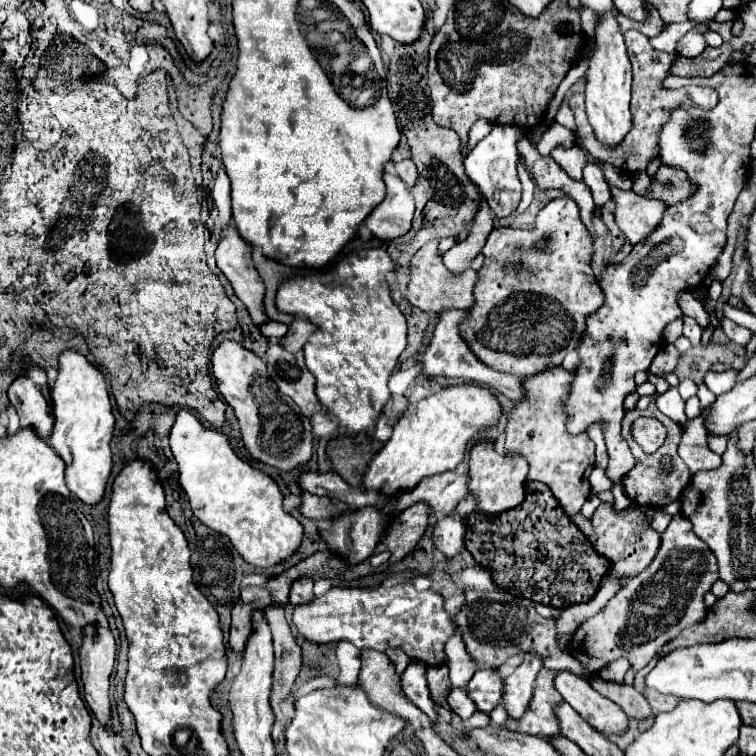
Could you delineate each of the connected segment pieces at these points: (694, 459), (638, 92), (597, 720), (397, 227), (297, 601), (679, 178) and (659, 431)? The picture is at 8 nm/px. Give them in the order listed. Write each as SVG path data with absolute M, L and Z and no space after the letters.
M702 416L688 418L682 434L682 442L678 446L680 458L690 466L690 472L698 470L712 470L722 464L722 458L718 454L712 454L712 450L706 444L706 426Z
M628 30L624 32L624 40L630 42L630 62L634 68L634 82L632 82L632 116L634 116L634 128L632 134L638 134L638 142L622 142L622 146L616 146L616 154L604 160L610 162L614 168L626 172L628 176L634 176L638 172L644 172L646 166L658 158L660 154L660 146L658 146L658 132L660 128L668 122L670 114L678 108L690 110L692 106L700 106L704 110L712 110L718 102L718 94L710 87L702 87L691 85L682 89L665 89L660 86L662 78L666 78L670 74L670 66L674 64L674 60L678 58L676 52L660 52L654 50L650 40L636 32L636 30Z
M568 670L558 672L554 680L562 698L582 716L586 718L596 730L608 734L624 734L628 730L628 716L624 710L596 692L588 680L574 676Z
M388 172L384 174L384 184L384 200L366 218L370 232L382 242L408 234L414 216L414 198L410 194L410 188L398 176L392 176Z
M300 578L300 582L296 582L296 586L292 586L290 604L292 604L292 606L310 604L310 602L314 600L314 590L312 590L312 586L314 586L312 578Z
M662 164L658 170L658 178L652 180L650 198L664 198L664 202L672 206L690 198L694 192L696 192L696 186L690 182L684 170Z
M636 418L632 424L632 438L648 452L656 452L666 438L666 428L656 418Z

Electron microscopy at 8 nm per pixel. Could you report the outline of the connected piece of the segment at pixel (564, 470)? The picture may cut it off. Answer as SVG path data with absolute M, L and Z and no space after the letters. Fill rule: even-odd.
M552 366L552 370L544 370L532 378L524 380L524 388L528 390L528 398L510 412L506 426L506 452L520 454L526 458L530 472L528 480L538 480L550 486L554 498L560 502L568 516L580 512L582 504L590 496L588 476L594 468L594 442L588 434L580 434L576 438L568 436L564 430L566 414L564 414L564 398L568 396L568 386L572 382L572 374L562 366ZM552 470L560 472L558 482L552 478Z

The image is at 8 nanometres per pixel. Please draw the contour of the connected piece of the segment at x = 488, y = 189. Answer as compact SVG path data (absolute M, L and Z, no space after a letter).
M492 124L492 130L488 136L484 136L464 158L464 170L466 176L478 186L482 196L486 198L490 210L496 216L508 216L518 208L522 186L518 180L518 150L516 144L524 138L524 134L516 126L496 126Z

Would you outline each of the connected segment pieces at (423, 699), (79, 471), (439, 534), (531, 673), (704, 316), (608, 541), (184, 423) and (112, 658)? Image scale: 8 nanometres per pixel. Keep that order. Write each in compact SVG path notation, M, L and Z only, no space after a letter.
M412 662L404 674L402 674L402 690L406 698L410 698L420 710L424 710L432 722L438 720L436 714L436 702L430 696L428 682L426 682L426 666L420 666L418 662Z
M66 350L60 356L60 368L56 386L52 390L52 402L56 424L48 444L66 462L66 486L84 504L96 506L102 502L108 478L112 474L110 440L114 436L116 424L104 376L92 364L88 364L84 356L80 356L74 350Z
M454 510L448 518L436 522L434 526L434 546L446 556L456 556L464 546L466 524L464 518Z
M524 654L522 664L504 680L506 686L504 686L502 704L506 706L512 718L520 718L528 708L528 702L534 692L536 674L540 672L540 668L542 668L542 660L538 660L532 654Z
M690 292L680 296L680 308L682 308L682 314L694 318L694 320L700 324L702 330L708 328L708 324L710 324L710 314L708 314L708 310L706 310L700 302L696 302L696 300L692 298Z
M602 502L600 508L596 510L596 514L592 516L592 524L594 524L594 532L596 532L596 544L594 544L594 548L596 548L598 554L610 556L610 562L612 562L614 572L618 576L632 578L632 576L640 574L640 570L644 570L652 562L652 558L656 556L656 550L660 546L660 534L650 528L648 520L632 524L632 522L624 520L616 512L614 506Z
M182 410L172 426L170 448L180 468L180 486L188 494L194 516L214 532L228 536L248 564L268 568L288 562L296 554L304 528L284 512L284 496L278 484L268 474L242 462L222 432L204 428L194 414Z
M88 626L88 630L82 636L82 648L80 648L84 702L90 708L90 712L96 716L96 720L102 728L108 728L110 718L112 718L108 692L110 692L110 676L112 676L112 670L114 670L114 662L116 662L116 642L114 642L112 632L104 626L98 626L96 630L92 630L92 626Z

